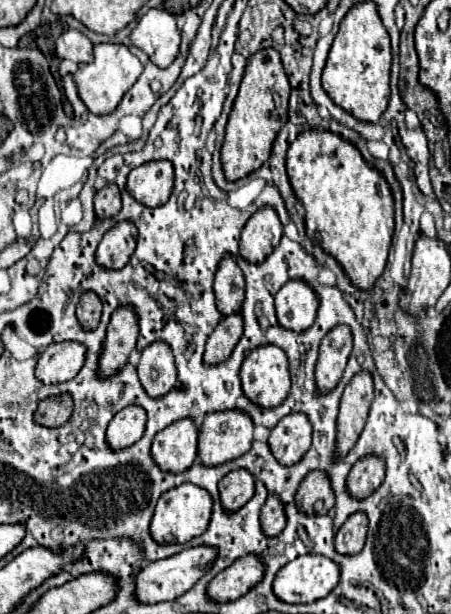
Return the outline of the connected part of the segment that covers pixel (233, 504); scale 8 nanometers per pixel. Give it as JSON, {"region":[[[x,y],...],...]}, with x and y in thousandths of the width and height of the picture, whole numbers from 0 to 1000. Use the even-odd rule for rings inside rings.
{"region":[[[519,765],[483,788],[488,818],[501,834],[532,831],[563,808],[563,779],[550,765]]]}

